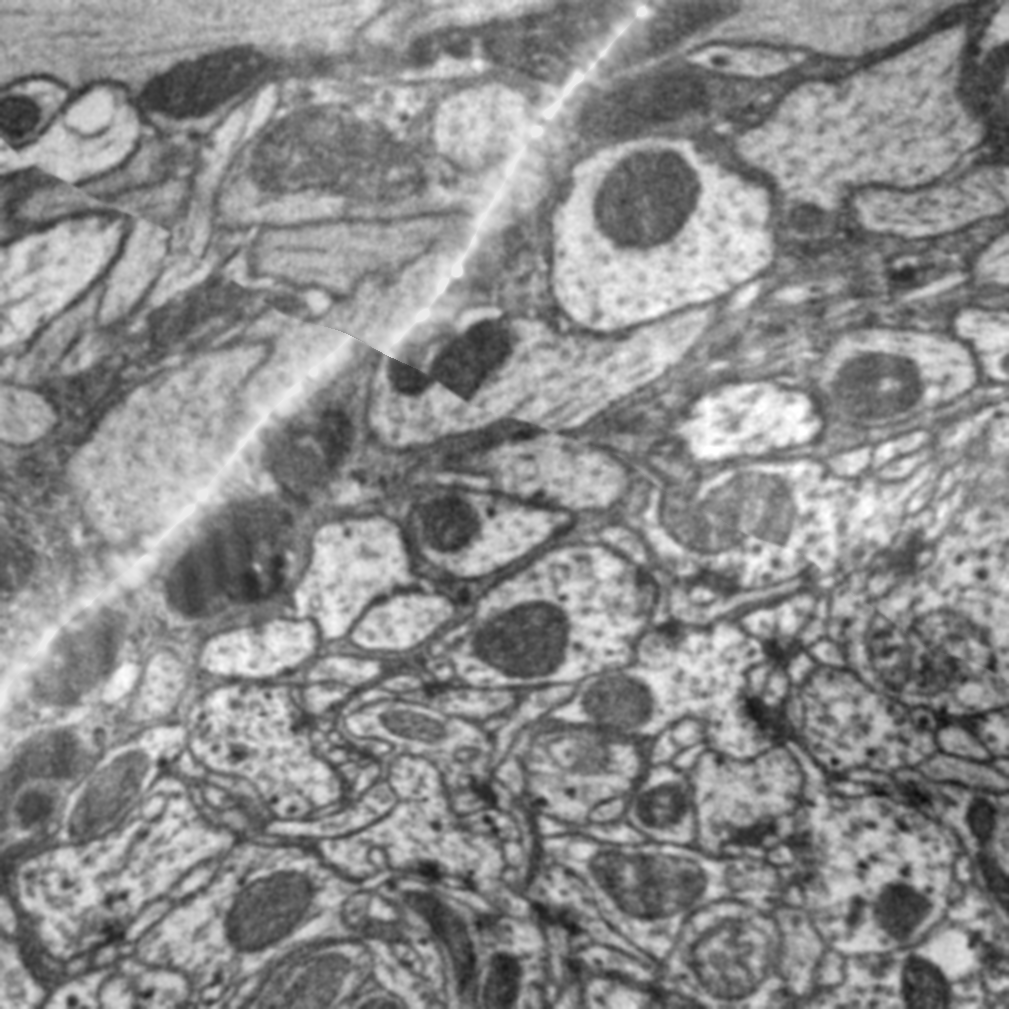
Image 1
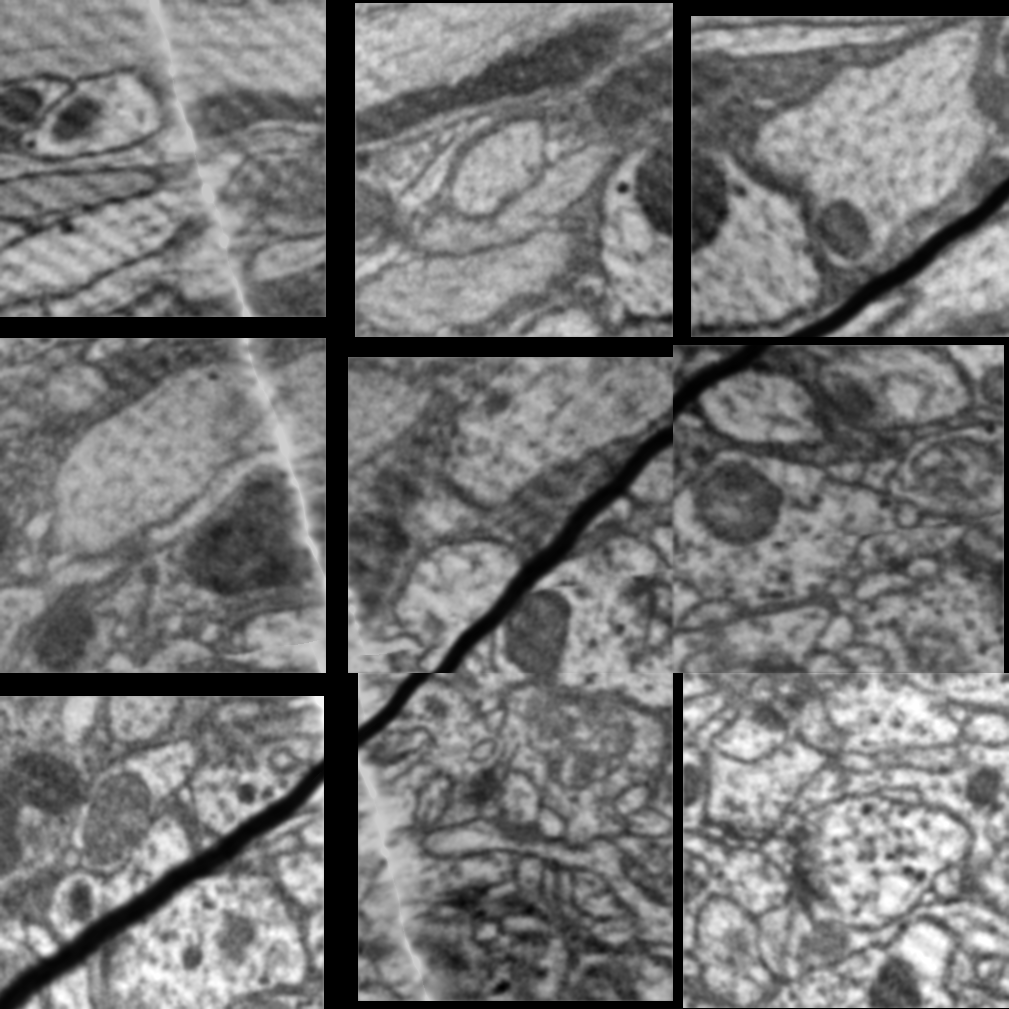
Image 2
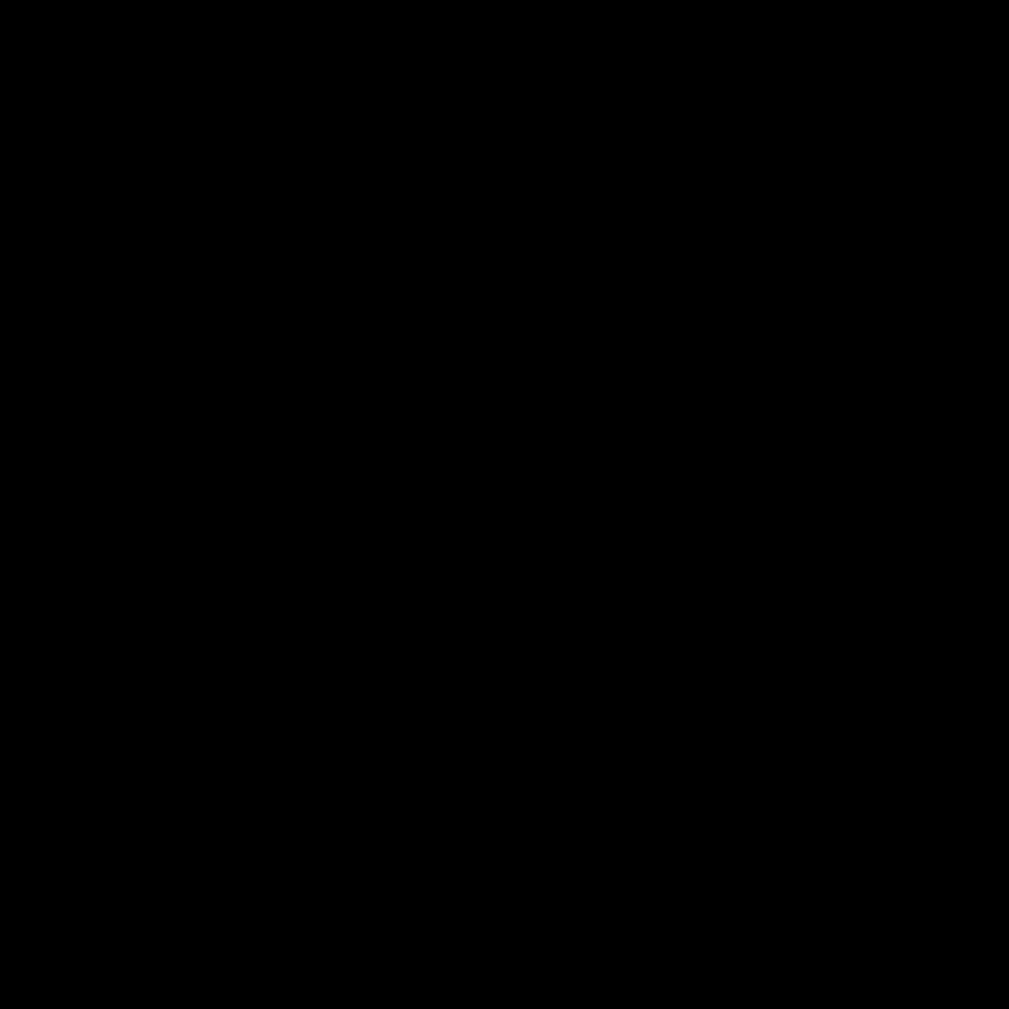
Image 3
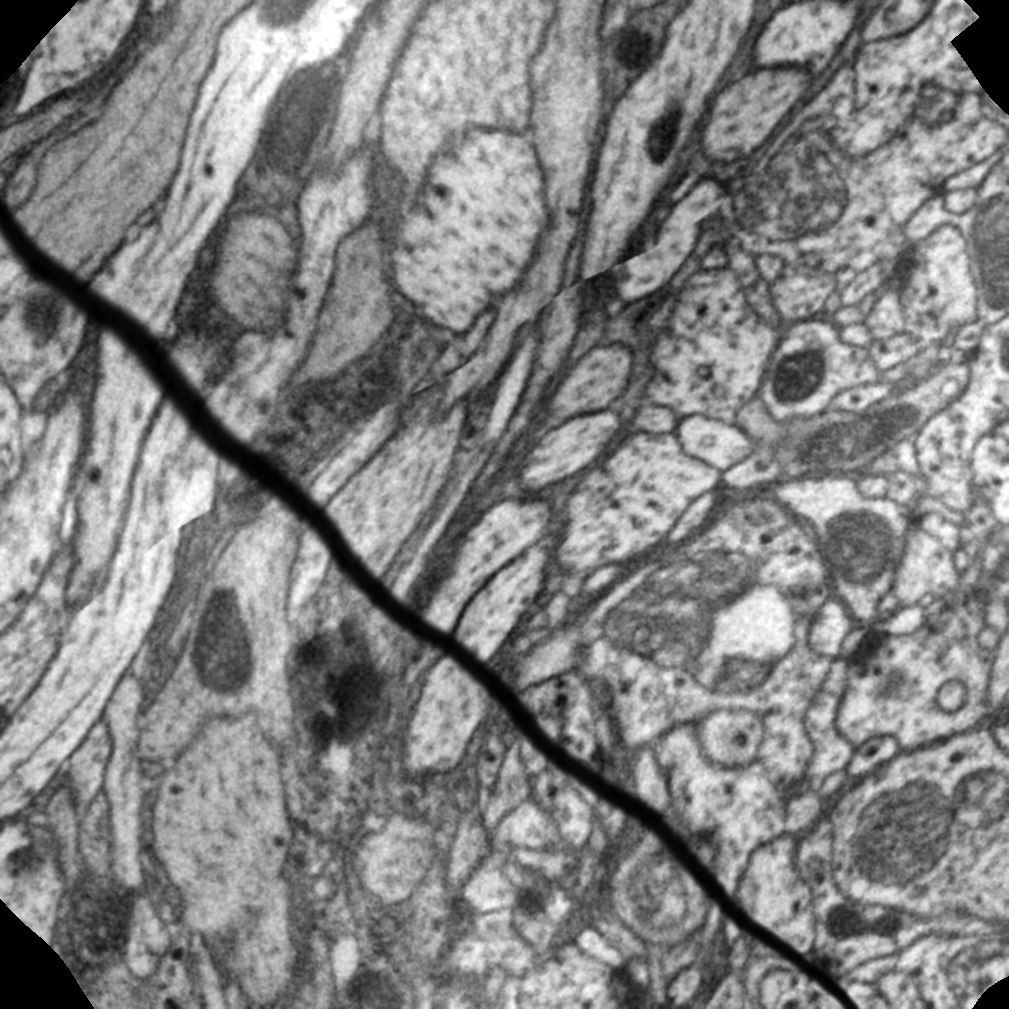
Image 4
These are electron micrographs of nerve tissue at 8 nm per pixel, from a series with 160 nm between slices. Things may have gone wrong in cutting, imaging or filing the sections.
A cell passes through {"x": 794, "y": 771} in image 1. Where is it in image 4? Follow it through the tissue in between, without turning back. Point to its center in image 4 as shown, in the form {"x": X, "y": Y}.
{"x": 927, "y": 568}

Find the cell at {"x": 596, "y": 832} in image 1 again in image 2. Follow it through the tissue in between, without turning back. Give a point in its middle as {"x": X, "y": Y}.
{"x": 648, "y": 823}

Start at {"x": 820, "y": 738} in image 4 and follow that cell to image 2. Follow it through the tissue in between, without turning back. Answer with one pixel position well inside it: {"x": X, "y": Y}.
{"x": 593, "y": 898}

